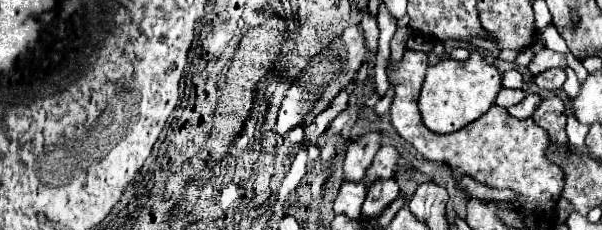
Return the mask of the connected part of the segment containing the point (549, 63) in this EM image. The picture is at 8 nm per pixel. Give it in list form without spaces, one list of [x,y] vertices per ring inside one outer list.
[[[541,49],[537,53],[533,53],[533,59],[529,61],[529,71],[533,75],[545,71],[545,69],[551,69],[551,67],[559,67],[559,69],[565,69],[567,67],[567,61],[565,61],[565,55],[561,53],[555,53],[555,51],[549,51],[549,49]]]

